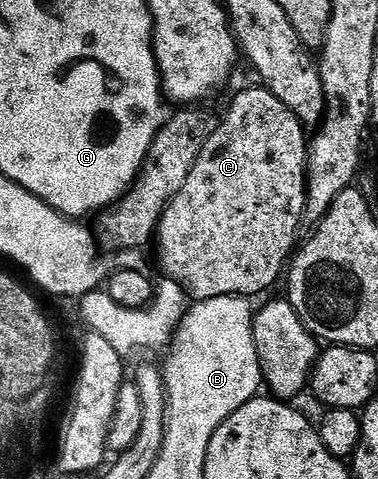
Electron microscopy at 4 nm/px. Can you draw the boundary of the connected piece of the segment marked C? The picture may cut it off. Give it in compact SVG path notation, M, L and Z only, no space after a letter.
M265 88L243 90L221 118L217 132L205 144L189 180L167 204L159 219L159 266L192 299L252 296L267 290L284 273L293 251L299 225L307 213L307 152L305 127Z

